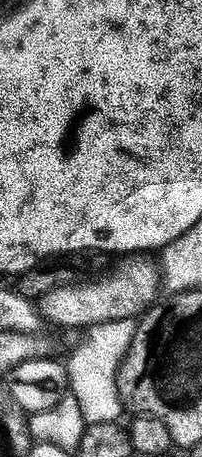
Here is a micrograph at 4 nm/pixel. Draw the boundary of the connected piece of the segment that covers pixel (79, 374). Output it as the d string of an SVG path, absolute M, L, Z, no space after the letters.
M135 320L113 321L96 325L90 347L80 345L71 361L68 361L67 373L70 374L71 394L80 404L80 410L86 423L119 422L124 414L122 397L119 395L118 371L135 339L137 322Z

